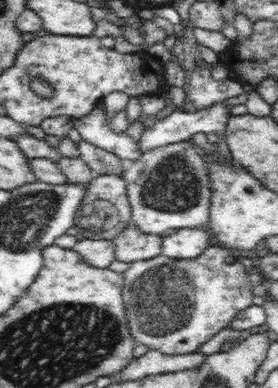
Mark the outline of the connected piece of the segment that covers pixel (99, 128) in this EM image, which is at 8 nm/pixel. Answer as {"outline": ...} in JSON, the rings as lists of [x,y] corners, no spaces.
{"outline":[[[101,99],[91,113],[74,122],[74,128],[87,142],[112,152],[120,159],[127,160],[127,164],[137,161],[142,154],[136,140],[126,131],[115,131],[111,127],[110,121],[111,118],[108,118]]]}

